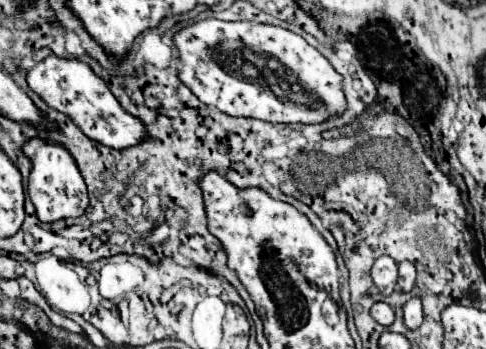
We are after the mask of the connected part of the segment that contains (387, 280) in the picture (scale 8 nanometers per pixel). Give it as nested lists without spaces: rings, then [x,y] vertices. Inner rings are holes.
[[[381,256],[375,260],[373,268],[371,268],[371,276],[373,276],[373,282],[377,284],[379,292],[389,296],[395,286],[397,286],[397,262],[391,258],[391,256]]]

